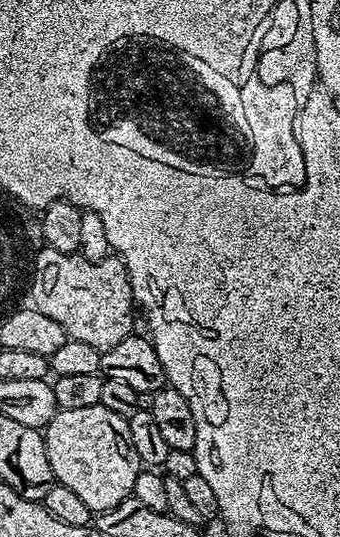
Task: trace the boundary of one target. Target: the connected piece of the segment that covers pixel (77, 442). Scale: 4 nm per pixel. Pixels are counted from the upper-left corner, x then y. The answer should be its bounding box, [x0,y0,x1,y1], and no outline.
[42,404,142,514]

